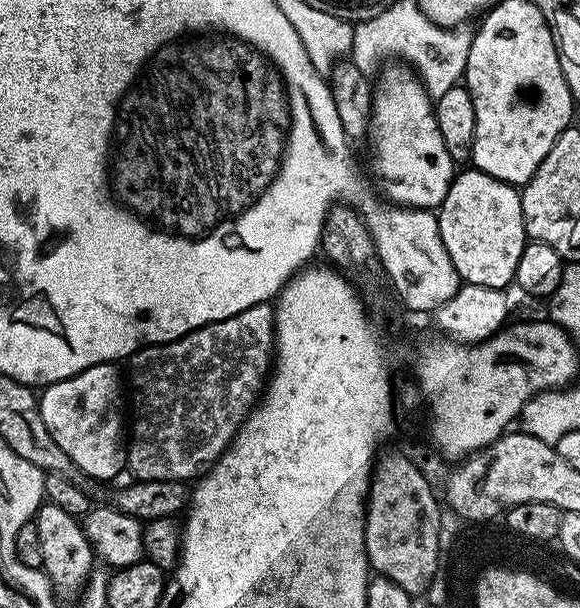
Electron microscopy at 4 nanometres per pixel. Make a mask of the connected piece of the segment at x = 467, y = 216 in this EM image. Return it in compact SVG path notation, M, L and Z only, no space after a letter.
M460 170L451 181L445 201L437 209L441 241L453 257L455 271L463 283L510 288L515 281L517 261L529 242L523 224L522 194L512 184L497 181L489 173Z

